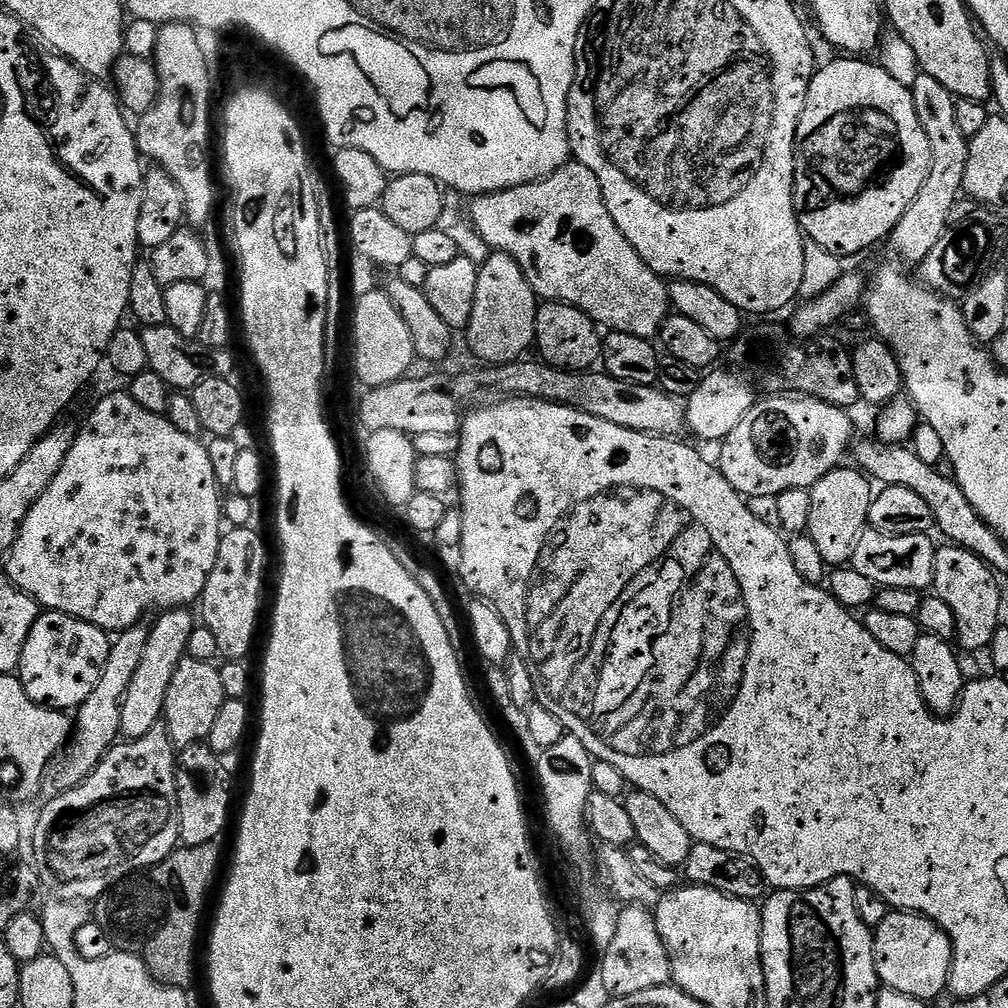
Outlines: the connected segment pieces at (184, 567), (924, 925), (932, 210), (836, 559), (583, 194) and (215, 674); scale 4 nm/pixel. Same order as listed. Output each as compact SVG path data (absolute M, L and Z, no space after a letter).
M116 392L113 396L104 396L96 404L96 409L88 416L88 421L78 428L74 446L70 446L70 454L66 454L66 462L58 474L46 486L46 490L34 502L34 506L26 514L20 527L18 538L10 550L6 561L6 574L30 598L34 598L41 609L50 612L70 614L82 622L90 622L109 634L119 634L133 628L145 619L147 612L159 614L170 608L188 608L195 605L204 594L204 587L210 578L210 570L214 570L214 562L218 562L218 546L222 535L222 489L214 478L214 466L210 463L207 443L203 439L178 430L169 422L167 415L150 414L150 410L142 410L138 402L134 402L131 394L124 396Z
M889 911L886 918L874 929L872 938L874 946L874 966L885 988L893 988L898 994L910 994L910 998L918 998L931 1002L935 996L945 995L948 987L948 975L952 969L952 943L950 938L927 916L919 916L917 912Z
M920 75L918 82L914 82L912 87L912 97L918 110L918 118L922 122L922 130L926 130L930 138L932 169L922 190L918 190L918 198L914 198L910 210L906 210L906 214L892 231L890 244L900 248L901 254L913 266L919 266L924 263L926 254L930 254L930 250L938 246L942 234L949 231L950 210L954 210L957 200L961 199L964 192L969 140L958 126L957 97L953 96L950 90L946 90L946 86L938 82L938 78Z
M841 466L826 474L811 488L810 522L807 536L818 545L822 558L830 566L851 565L858 538L869 527L868 515L874 484L859 467Z
M569 162L563 164L559 170L544 180L535 180L532 184L514 186L501 192L491 192L488 196L477 196L471 201L471 204L472 224L476 227L477 234L489 244L489 249L505 252L507 256L520 263L521 270L526 274L530 286L536 291L536 295L541 301L572 304L578 310L582 310L591 320L595 320L597 325L614 332L634 334L638 338L647 340L659 337L660 330L664 327L664 321L670 315L669 285L657 272L650 270L650 266L646 266L646 262L642 262L638 250L634 250L634 246L630 246L630 242L626 242L626 234L622 234L622 230L618 230L618 222L614 222L614 218L610 218L610 210L606 210L606 202L602 198L602 186L598 186L598 178L594 178L594 170L575 162Z
M191 658L181 660L174 670L174 678L170 678L170 690L166 690L162 717L168 737L172 739L172 747L179 750L205 743L225 699L222 690L222 674L215 663Z

